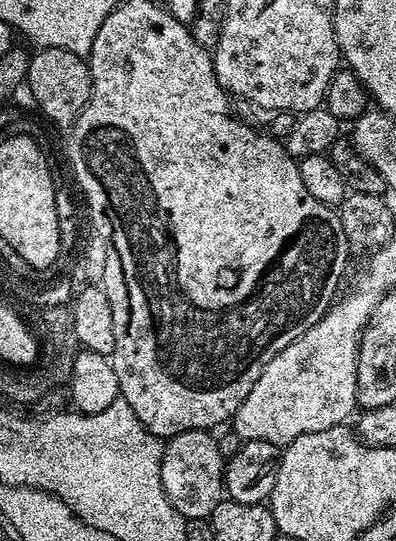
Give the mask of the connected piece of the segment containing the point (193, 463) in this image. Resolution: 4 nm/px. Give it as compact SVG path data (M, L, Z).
M211 431L180 432L164 444L160 463L162 486L168 500L185 520L211 517L214 506L225 495L224 465L226 459L219 452L217 437Z

